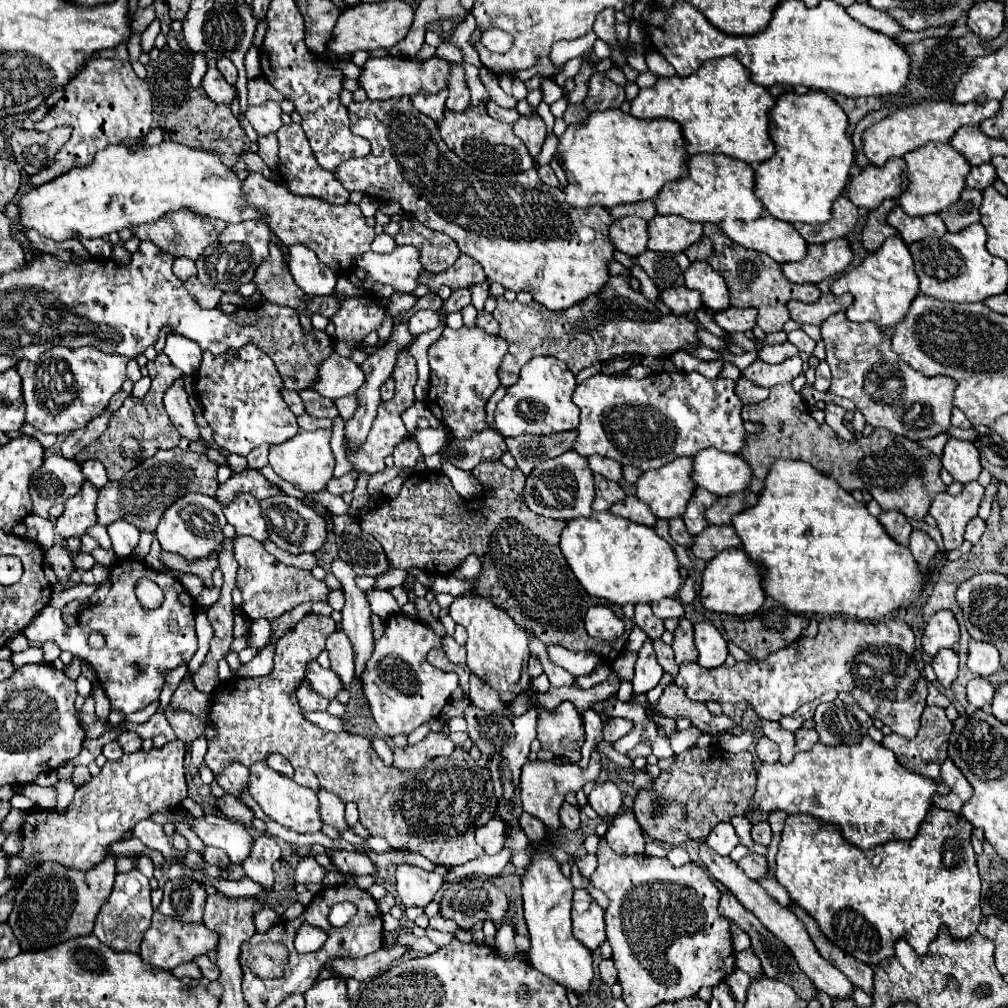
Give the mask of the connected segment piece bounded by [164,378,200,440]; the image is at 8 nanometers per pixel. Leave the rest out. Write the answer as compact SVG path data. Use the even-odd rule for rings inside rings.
M178 378L172 382L172 386L166 390L164 394L164 408L172 420L172 424L176 426L176 430L188 438L188 440L198 440L198 426L194 422L194 414L192 414L192 406L188 402L188 394L184 392L184 380Z

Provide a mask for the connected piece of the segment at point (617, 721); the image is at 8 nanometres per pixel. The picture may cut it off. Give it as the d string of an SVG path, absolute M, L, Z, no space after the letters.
M608 718L604 724L604 740L606 742L616 742L618 738L626 736L634 728L632 720L626 718Z

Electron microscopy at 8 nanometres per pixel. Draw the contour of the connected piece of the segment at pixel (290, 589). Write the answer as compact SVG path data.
M236 536L234 538L234 558L238 562L238 586L242 588L242 610L250 620L258 618L278 618L286 610L292 610L294 606L308 602L308 600L324 600L328 588L324 582L316 580L310 570L298 570L284 566L274 556L270 556L262 542L250 538L250 536Z

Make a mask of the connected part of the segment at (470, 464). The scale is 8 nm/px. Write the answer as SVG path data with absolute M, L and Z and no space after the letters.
M486 428L484 432L472 436L470 440L448 442L448 460L460 470L472 470L474 466L486 460L498 462L506 452L508 452L506 440L494 428Z

